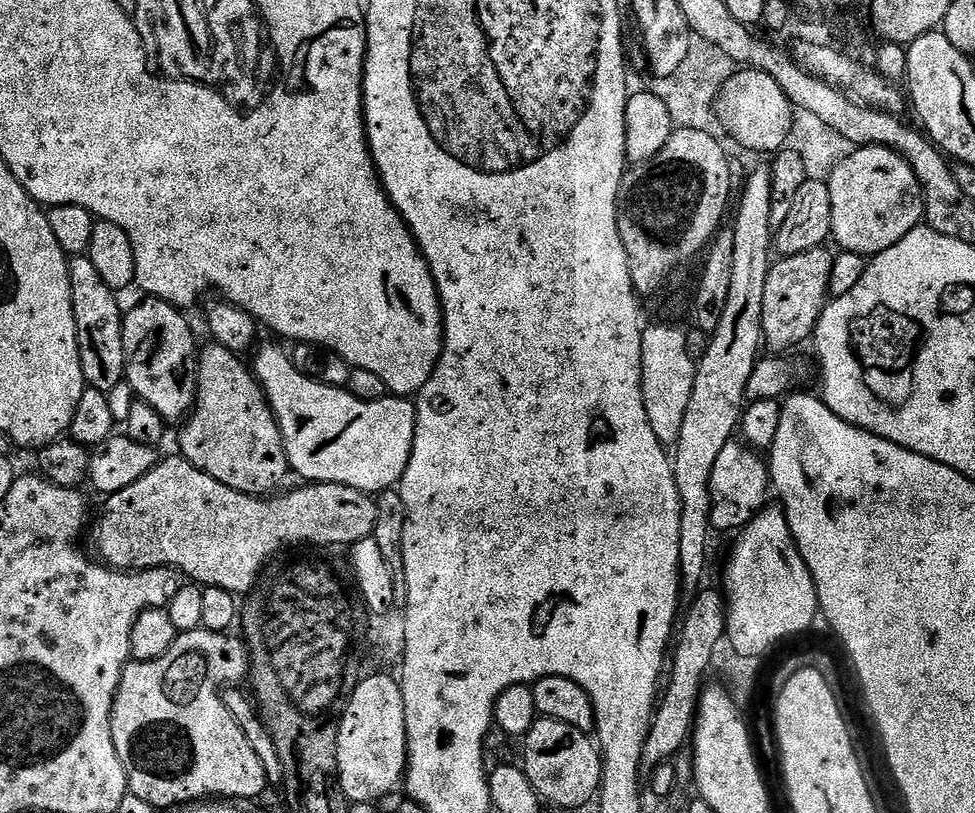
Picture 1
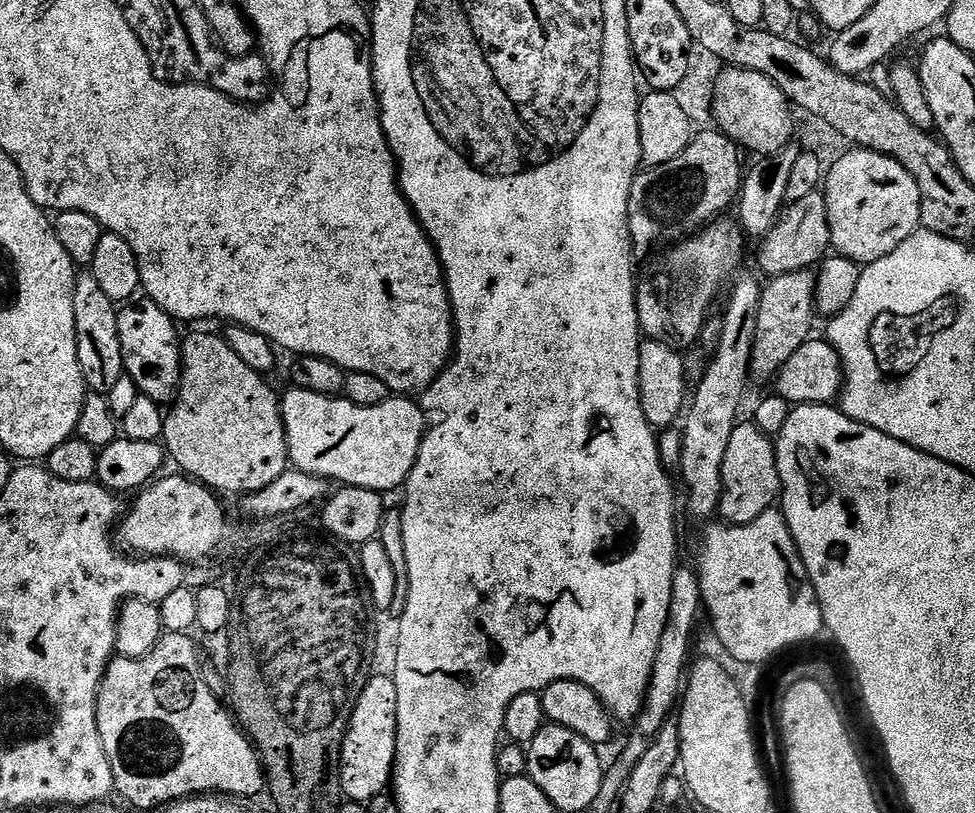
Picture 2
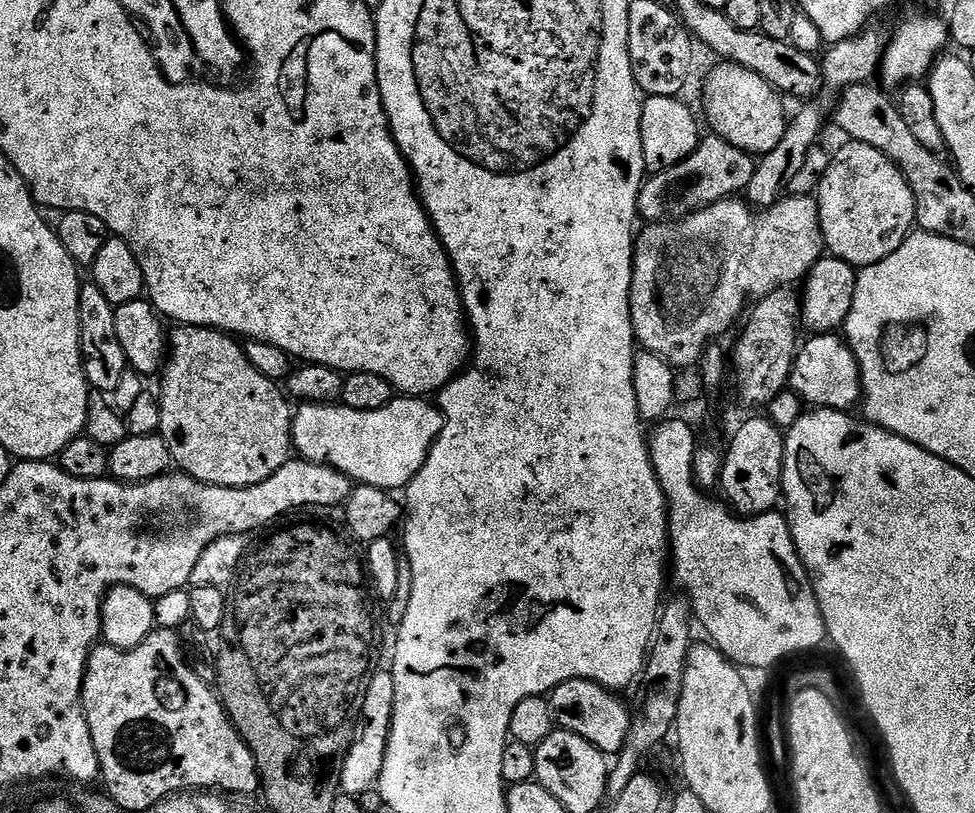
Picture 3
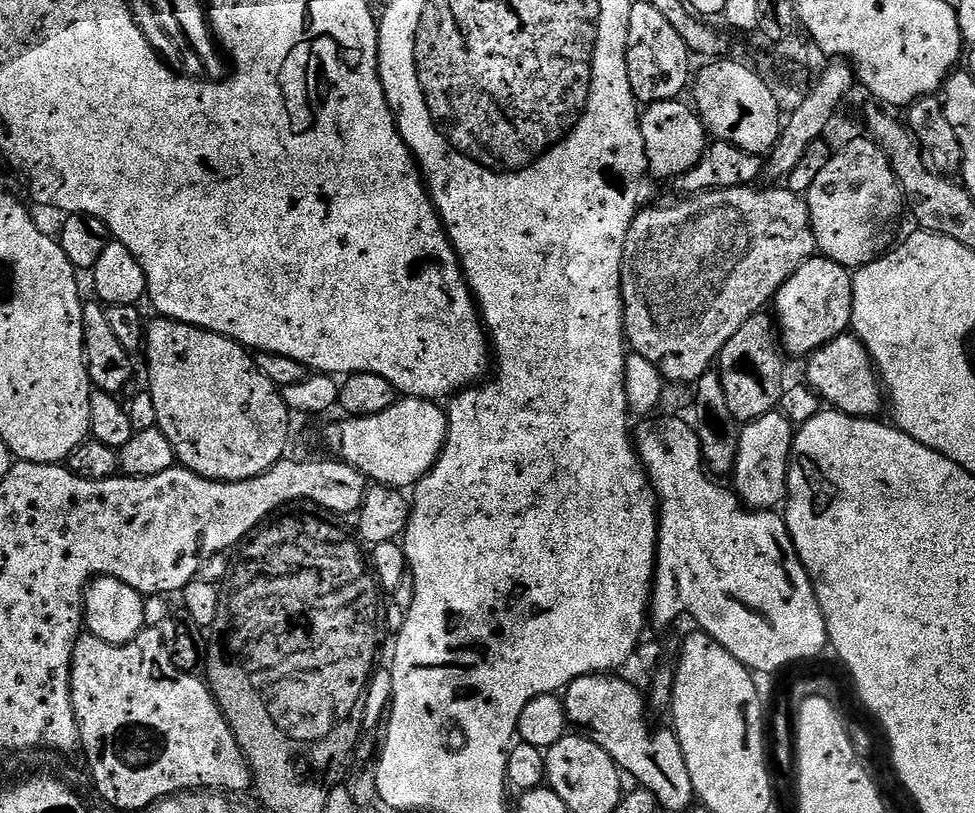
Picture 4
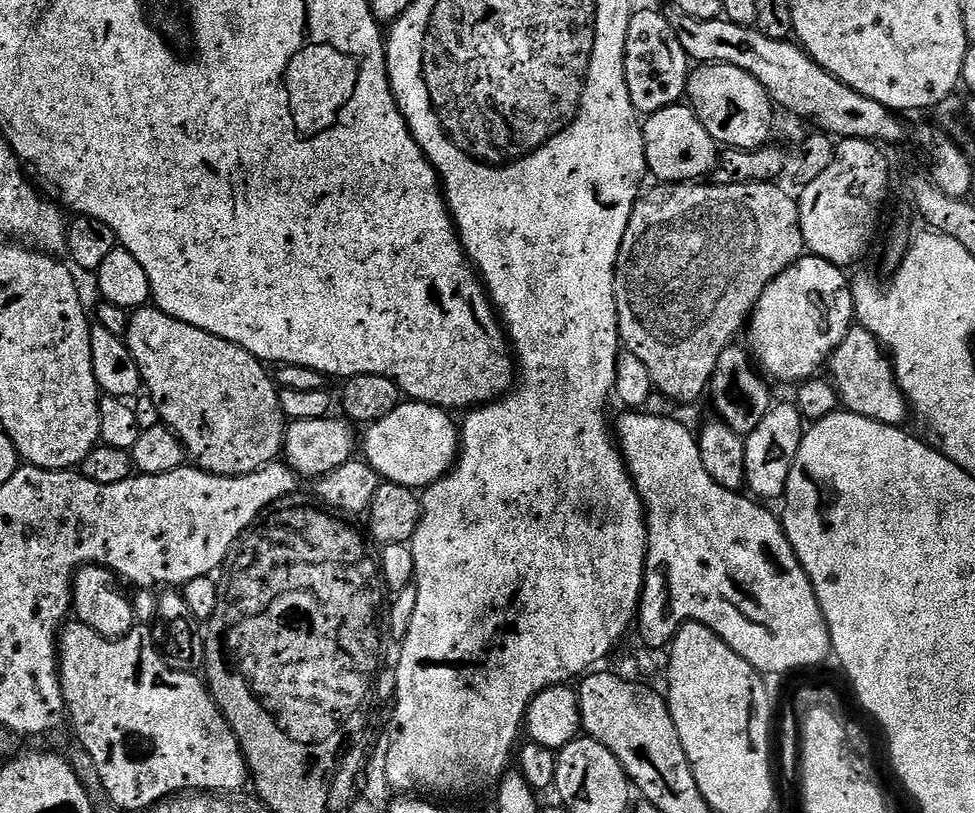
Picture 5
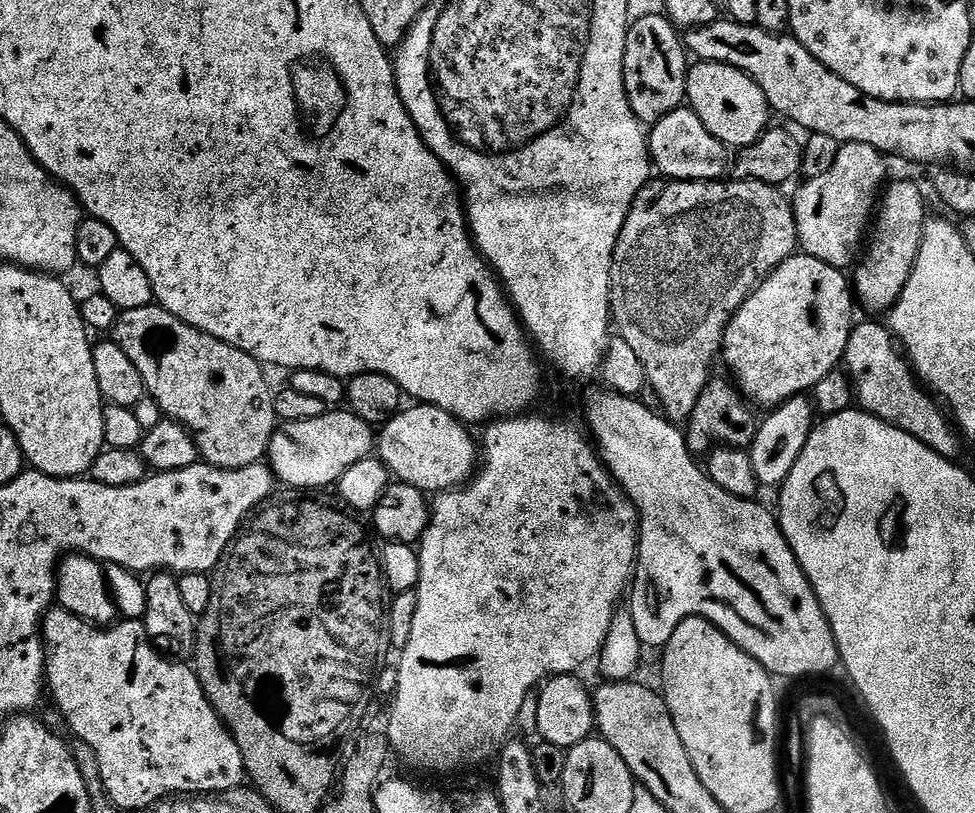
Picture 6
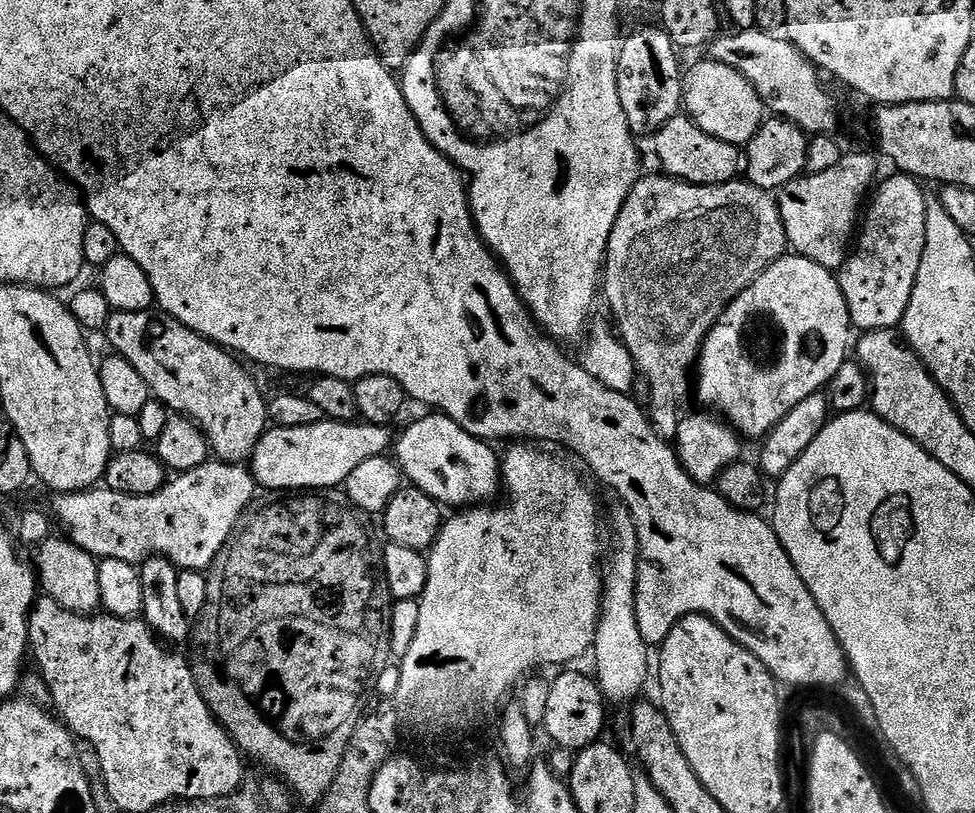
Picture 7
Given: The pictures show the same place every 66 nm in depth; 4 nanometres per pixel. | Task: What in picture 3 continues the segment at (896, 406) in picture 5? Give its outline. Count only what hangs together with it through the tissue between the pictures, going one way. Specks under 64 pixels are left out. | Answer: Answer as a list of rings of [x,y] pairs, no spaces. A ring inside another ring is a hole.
[[[812,334],[799,345],[796,353],[796,361],[792,367],[792,379],[790,381],[791,391],[797,392],[805,405],[816,408],[833,408],[836,412],[853,411],[852,407],[859,405],[862,400],[860,391],[860,367],[856,361],[855,354],[848,341],[840,334]]]

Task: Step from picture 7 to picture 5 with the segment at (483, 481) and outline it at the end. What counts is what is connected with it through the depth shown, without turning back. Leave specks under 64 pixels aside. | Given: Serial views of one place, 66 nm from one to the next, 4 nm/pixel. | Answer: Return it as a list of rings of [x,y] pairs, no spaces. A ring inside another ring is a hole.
[[[402,402],[394,410],[394,414],[386,414],[377,424],[367,425],[364,436],[363,459],[380,475],[381,481],[397,484],[403,488],[423,490],[429,488],[452,471],[453,464],[460,451],[460,433],[458,424],[451,420],[449,413],[443,408],[436,408],[432,404],[417,404]]]

